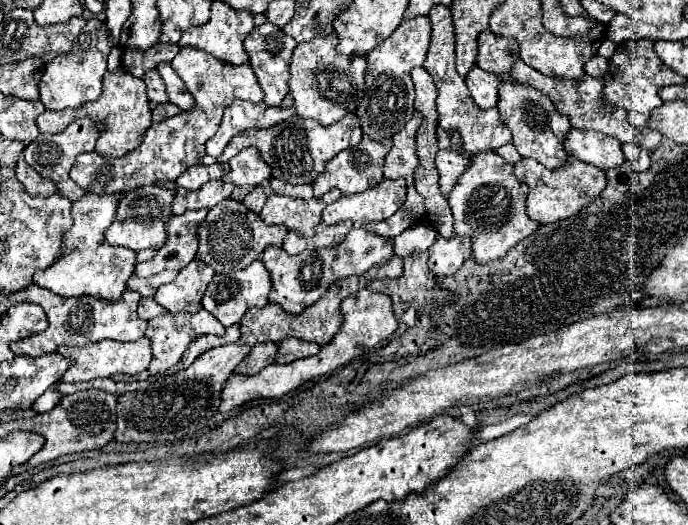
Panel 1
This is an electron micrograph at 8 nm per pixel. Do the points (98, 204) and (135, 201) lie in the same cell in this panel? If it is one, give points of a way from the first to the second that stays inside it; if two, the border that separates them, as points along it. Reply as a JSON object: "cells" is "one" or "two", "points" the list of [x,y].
{"cells":"two","points":[[124,193],[117,209],[115,221],[107,229],[105,239],[111,245],[123,246],[137,252]]}

